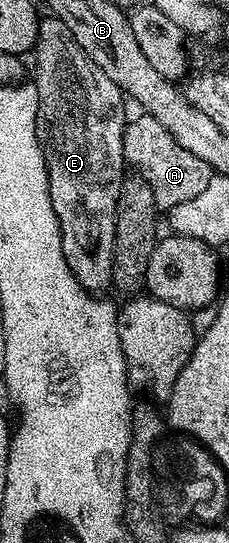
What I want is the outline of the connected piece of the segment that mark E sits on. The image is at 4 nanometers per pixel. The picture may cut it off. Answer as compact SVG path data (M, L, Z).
M55 16L40 18L36 37L36 135L44 147L44 161L48 164L48 191L54 208L54 216L60 225L62 252L72 275L89 292L104 292L112 286L112 253L114 252L114 228L116 227L116 202L120 188L126 179L124 161L125 95L82 52L82 48L70 36L70 28Z

